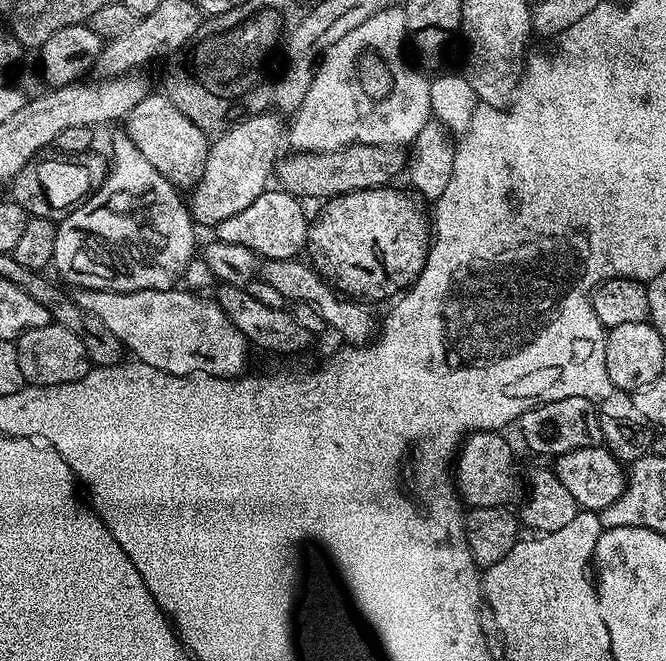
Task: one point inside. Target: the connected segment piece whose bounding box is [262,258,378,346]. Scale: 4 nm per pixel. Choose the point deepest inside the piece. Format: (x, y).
(289, 277)

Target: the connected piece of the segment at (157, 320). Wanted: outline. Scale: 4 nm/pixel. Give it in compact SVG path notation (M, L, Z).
M177 286L166 290L151 288L137 292L103 292L93 288L81 288L75 293L75 297L82 310L94 314L94 318L98 318L102 326L107 326L123 342L125 349L144 364L179 376L199 374L239 378L245 375L247 368L244 367L248 364L250 351L248 339L242 330L238 330L238 326L234 326L234 322L226 316L226 310L222 310L222 306L218 306L218 302L211 295Z

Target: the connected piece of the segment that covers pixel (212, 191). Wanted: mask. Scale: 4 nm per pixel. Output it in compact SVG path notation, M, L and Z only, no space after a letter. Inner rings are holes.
M267 111L260 112L257 116L245 116L223 129L211 141L202 178L190 192L190 211L197 225L221 224L226 218L238 214L238 210L250 206L254 198L269 191L268 179L273 179L274 169L281 155L280 143L283 145L286 140L285 121L272 115L271 111Z

